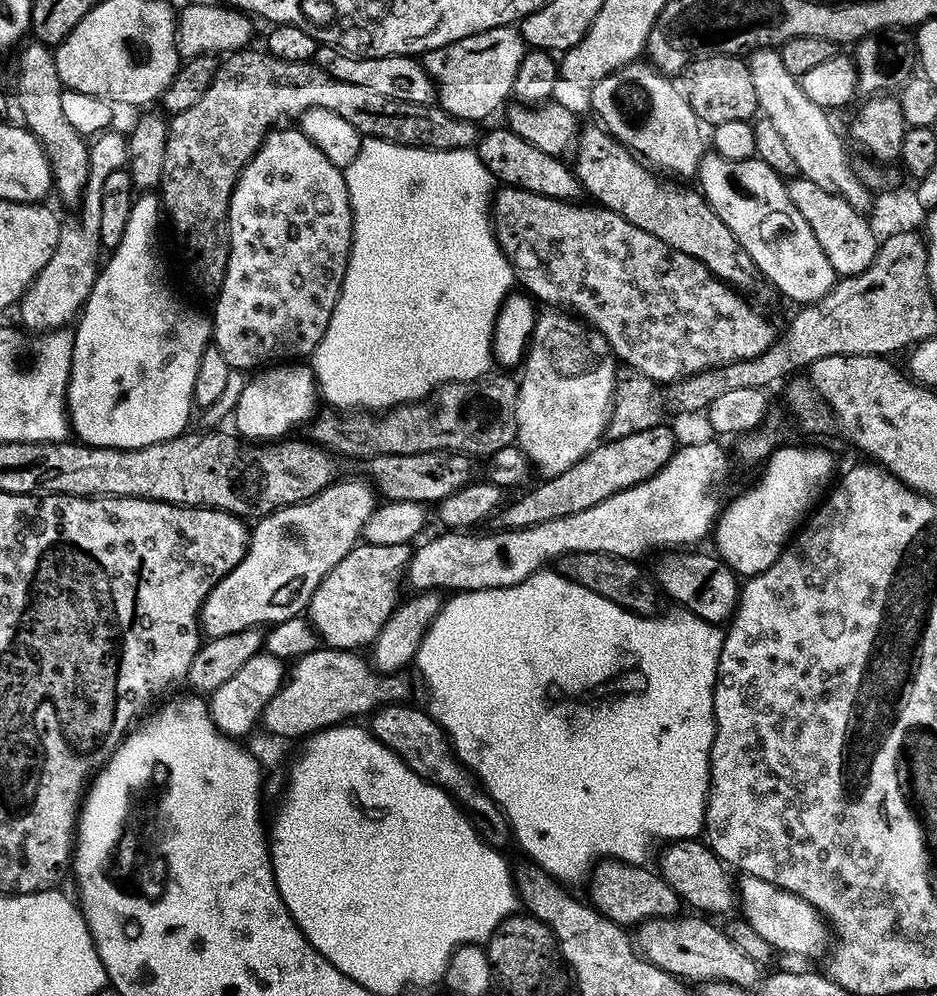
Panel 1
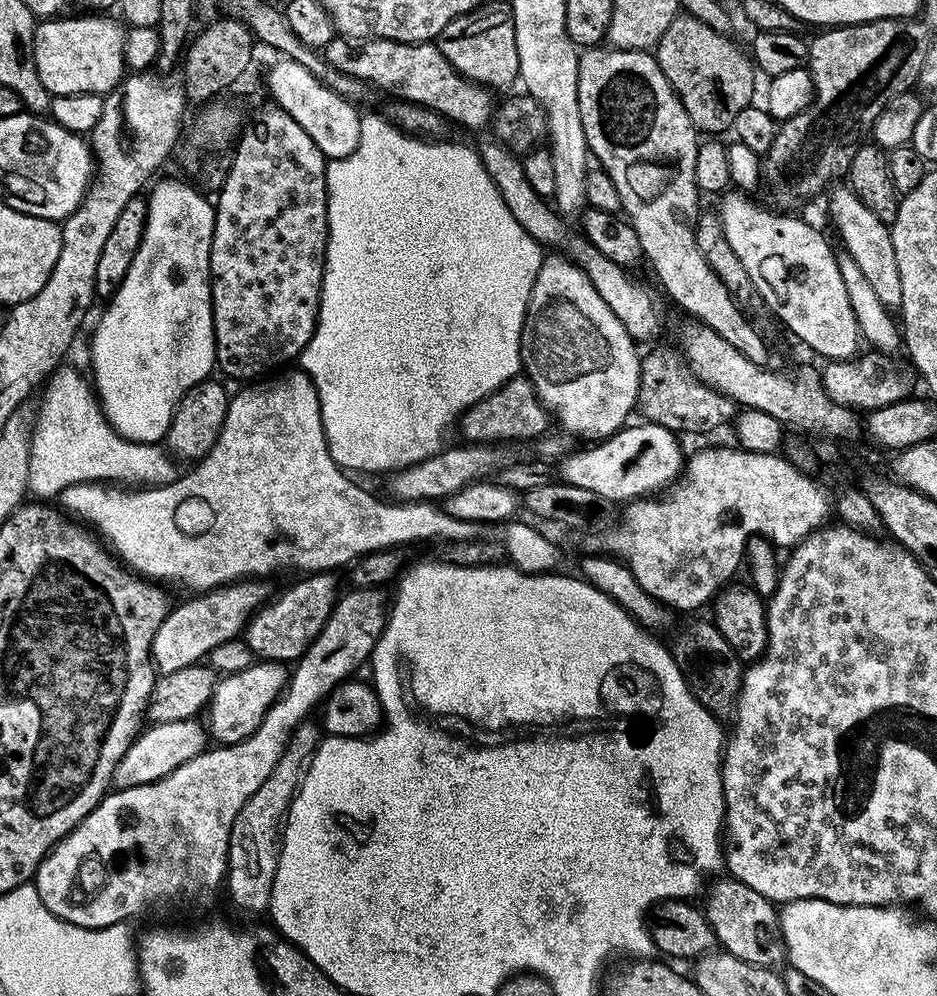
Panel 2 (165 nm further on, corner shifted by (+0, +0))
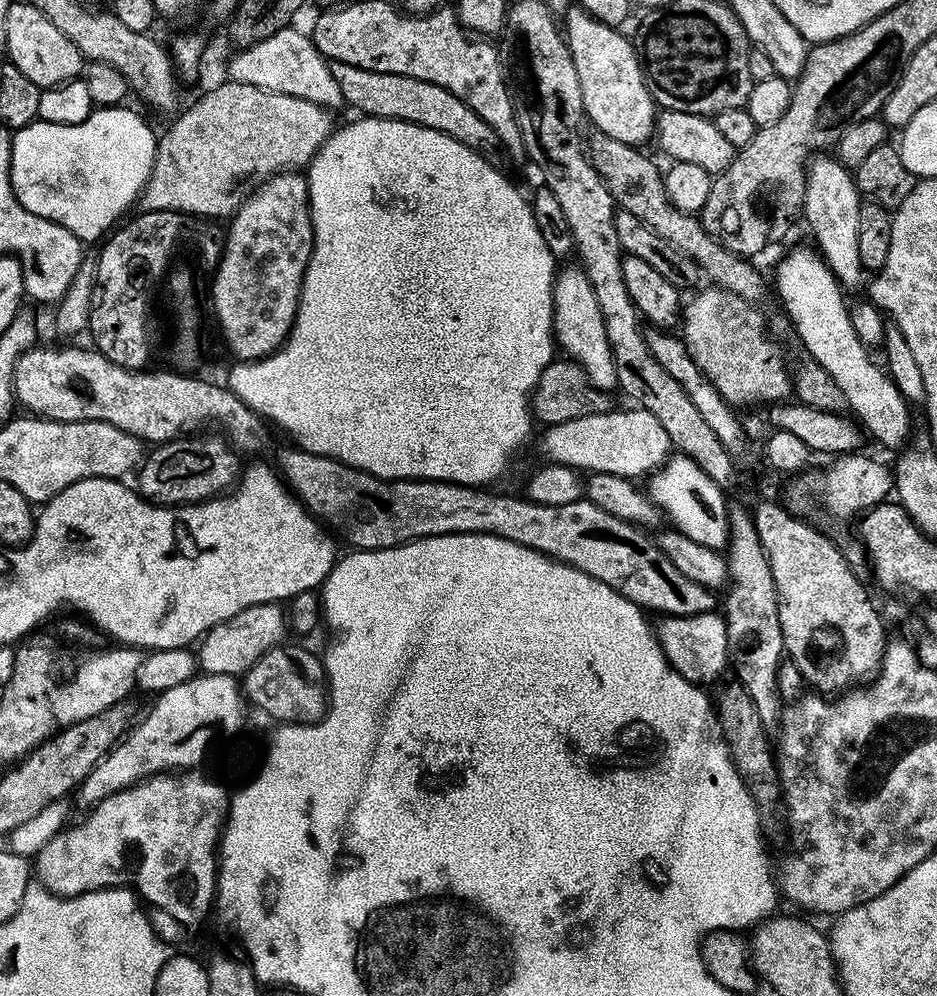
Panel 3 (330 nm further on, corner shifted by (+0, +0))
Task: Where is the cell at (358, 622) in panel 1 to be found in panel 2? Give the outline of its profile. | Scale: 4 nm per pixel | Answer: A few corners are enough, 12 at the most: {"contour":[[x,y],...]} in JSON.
{"contour":[[332,572],[305,575],[242,633],[253,657],[299,660],[326,626]]}

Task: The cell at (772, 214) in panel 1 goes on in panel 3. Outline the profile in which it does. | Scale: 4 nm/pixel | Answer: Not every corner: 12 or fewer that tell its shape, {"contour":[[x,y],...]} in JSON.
{"contour":[[809,248],[776,292],[848,412],[888,448],[909,403],[851,325],[835,274]]}

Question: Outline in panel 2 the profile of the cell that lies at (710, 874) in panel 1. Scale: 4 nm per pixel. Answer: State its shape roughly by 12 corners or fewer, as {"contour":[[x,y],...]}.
{"contour":[[731,878],[716,880],[706,915],[734,958],[786,960],[780,913]]}

